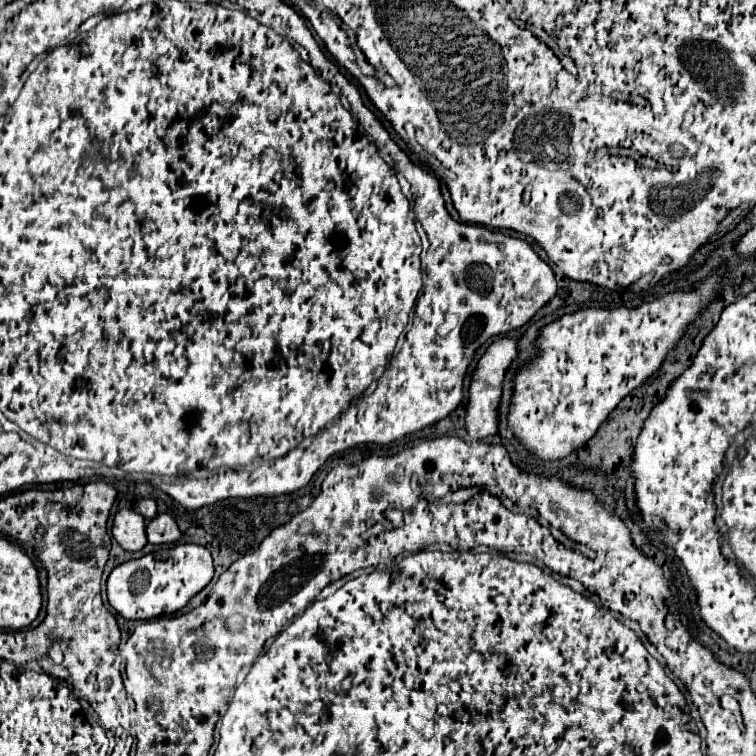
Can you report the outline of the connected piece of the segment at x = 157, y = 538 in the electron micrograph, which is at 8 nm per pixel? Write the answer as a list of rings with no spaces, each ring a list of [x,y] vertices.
[[[167,513],[155,515],[155,519],[151,519],[147,523],[147,539],[153,545],[161,545],[161,543],[177,543],[181,537],[181,531],[175,523],[175,519]]]

